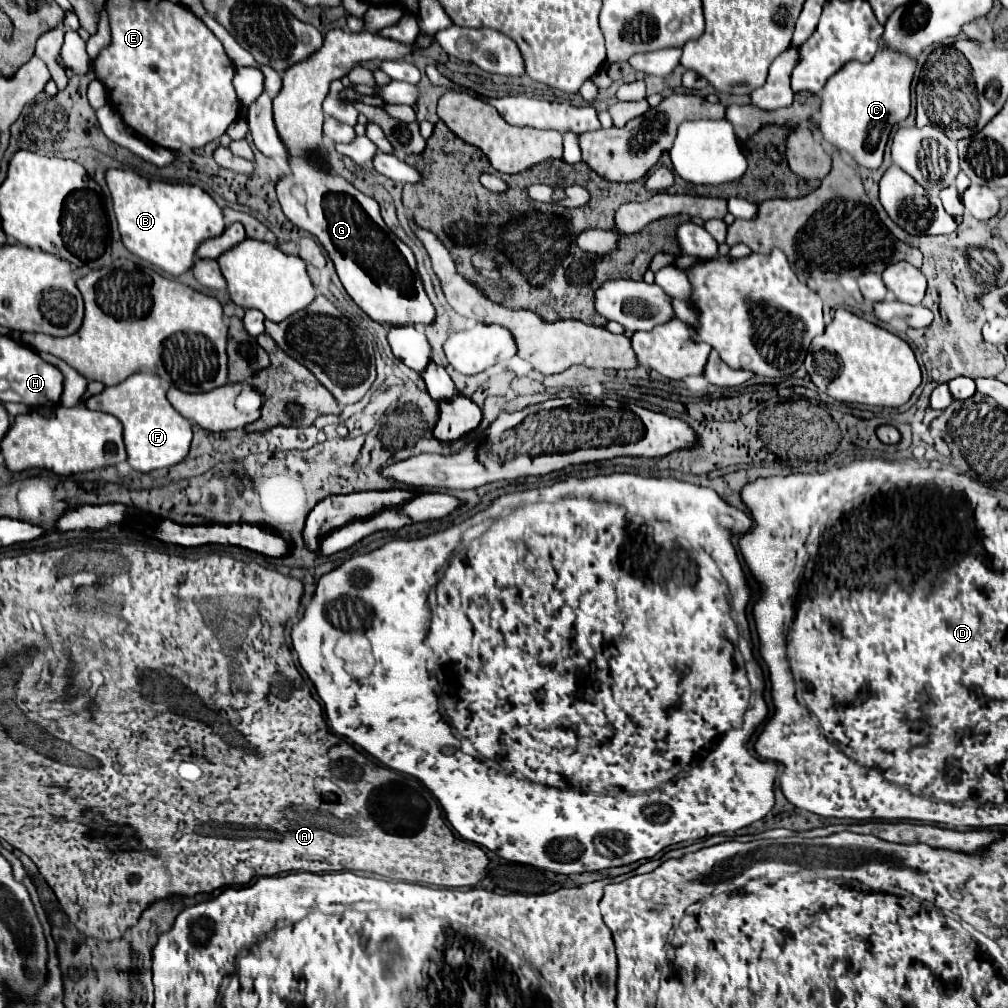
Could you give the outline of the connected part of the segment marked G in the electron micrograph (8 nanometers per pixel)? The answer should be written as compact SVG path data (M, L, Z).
M331 29L323 39L321 51L283 73L283 89L273 99L275 127L283 145L287 147L291 167L291 173L281 177L275 185L283 213L293 225L317 237L333 261L347 295L371 319L383 325L403 325L413 321L433 323L435 309L421 289L423 285L415 271L415 257L411 249L397 237L391 239L391 231L383 223L375 199L359 193L359 189L355 189L349 181L343 181L343 177L335 175L335 171L329 169L329 163L315 165L315 153L323 153L323 157L327 157L321 145L321 103L327 97L331 81L345 77L353 67L371 59L405 59L415 49L427 49L433 41L434 35L424 32L418 34L415 43L405 45L393 39L371 35L367 31L347 33L343 29Z

